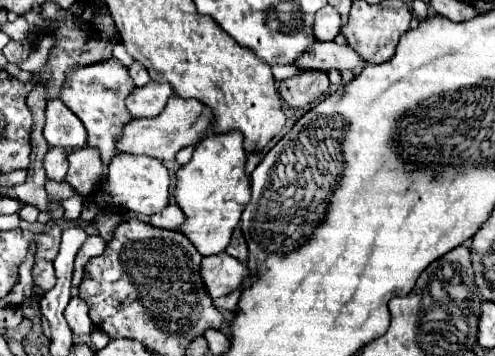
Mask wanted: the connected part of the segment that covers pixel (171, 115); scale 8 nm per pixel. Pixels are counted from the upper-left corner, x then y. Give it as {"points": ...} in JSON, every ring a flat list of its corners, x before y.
{"points":[[172,95,164,107,164,111,158,117,152,119,134,119,128,125,124,125,122,135,116,141,116,153,144,153,148,157,156,157,160,161,170,161,176,157,176,153,186,145,196,145,202,137,208,135,210,127,210,111,208,107,200,105,196,99,180,99]]}

